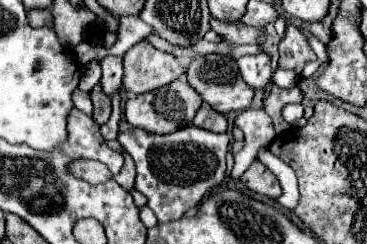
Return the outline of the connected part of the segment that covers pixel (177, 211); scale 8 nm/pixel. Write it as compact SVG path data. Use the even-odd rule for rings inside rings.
M194 124L164 136L148 134L140 128L130 128L118 134L118 142L136 164L134 190L148 198L148 208L162 224L180 220L188 208L200 204L202 196L212 186L218 186L226 172L226 154L230 144L228 134L212 134Z

